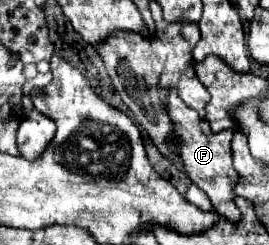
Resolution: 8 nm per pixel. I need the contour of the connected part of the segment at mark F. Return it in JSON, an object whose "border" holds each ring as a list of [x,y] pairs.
{"border":[[[174,88],[168,92],[166,96],[166,112],[174,124],[174,130],[168,134],[166,142],[168,148],[172,152],[178,152],[180,158],[180,166],[182,170],[190,176],[190,180],[202,190],[206,192],[206,196],[210,198],[214,210],[230,220],[230,222],[238,222],[240,220],[240,212],[234,204],[234,184],[238,180],[238,174],[232,166],[232,150],[230,150],[230,140],[232,140],[232,130],[224,130],[224,132],[212,132],[208,122],[204,118],[198,116],[198,112],[194,112],[192,108],[188,108],[178,92],[174,92]]]}

